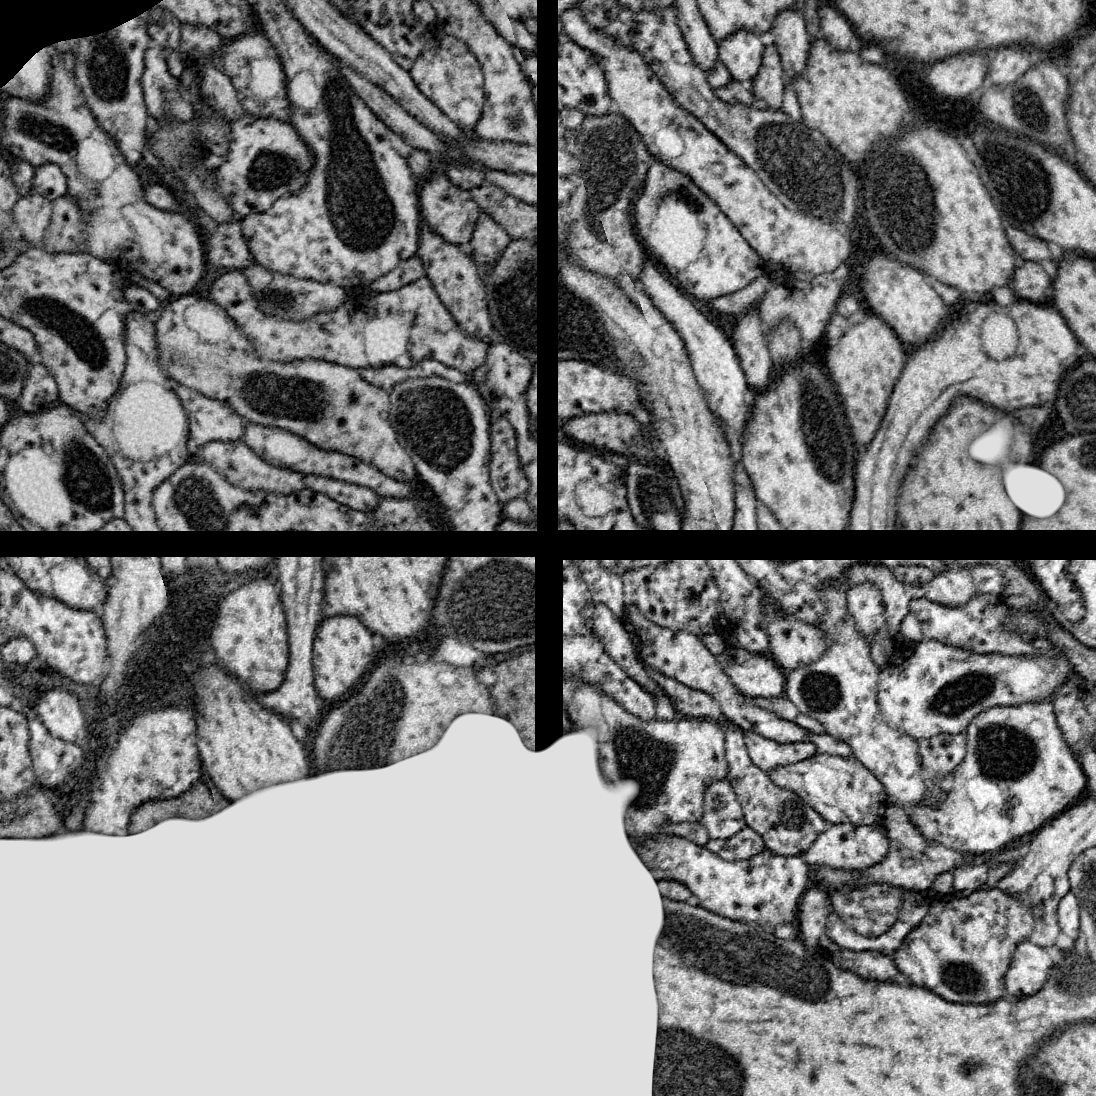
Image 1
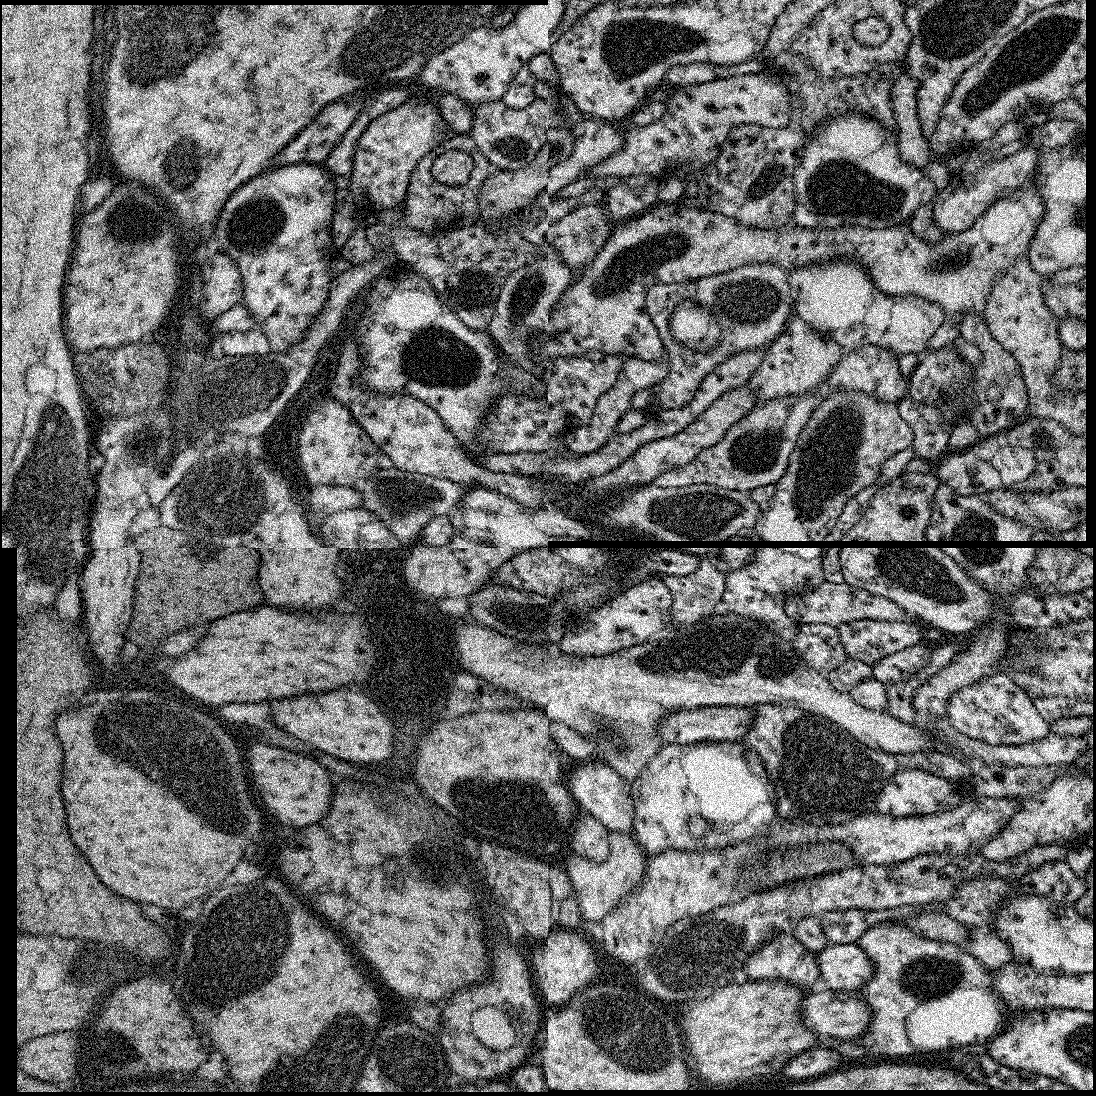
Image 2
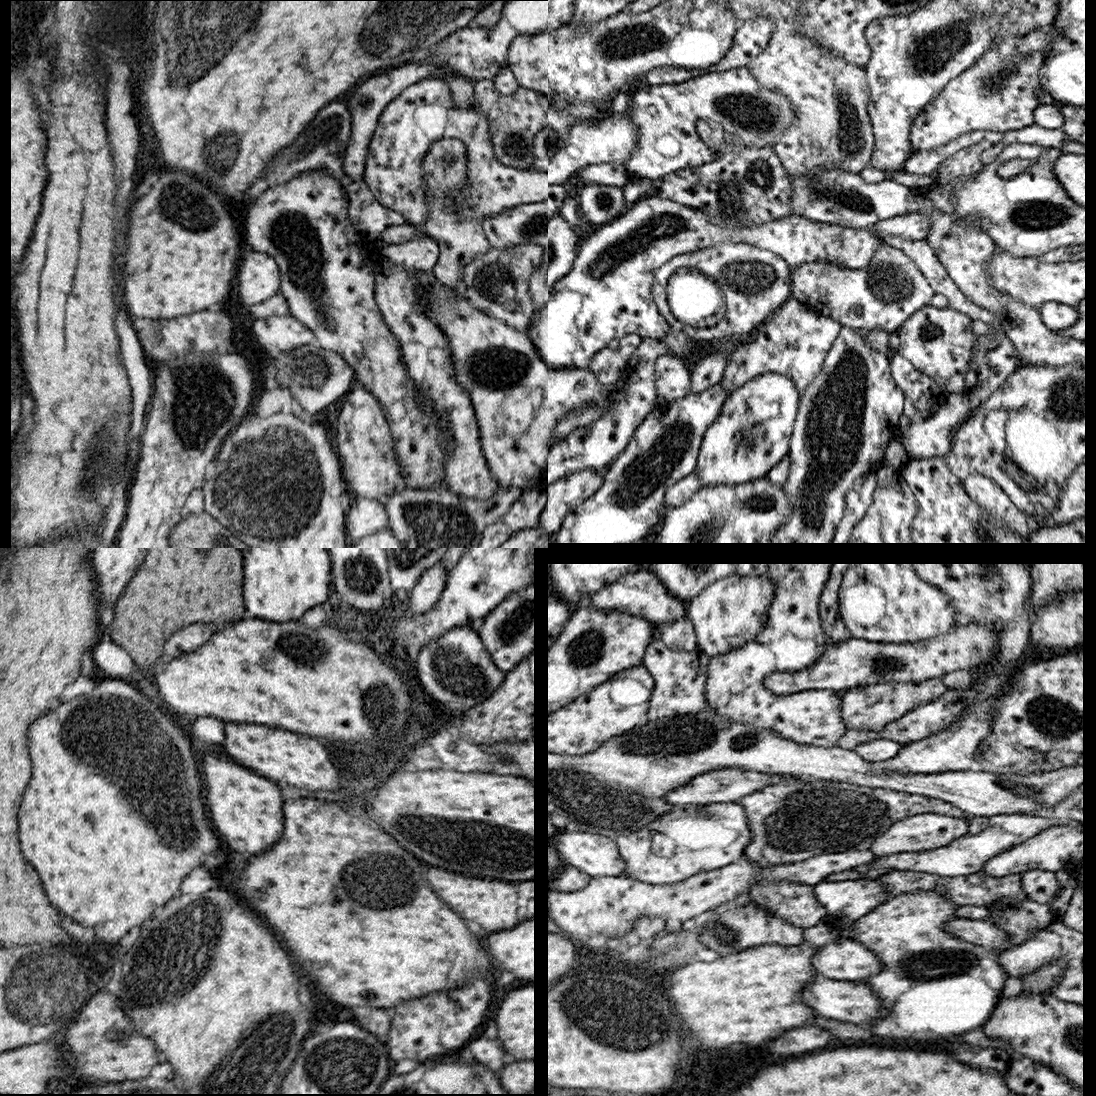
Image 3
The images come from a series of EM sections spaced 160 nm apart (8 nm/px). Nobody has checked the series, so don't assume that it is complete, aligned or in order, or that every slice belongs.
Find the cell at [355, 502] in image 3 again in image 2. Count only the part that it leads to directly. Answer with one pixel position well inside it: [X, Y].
[326, 500]

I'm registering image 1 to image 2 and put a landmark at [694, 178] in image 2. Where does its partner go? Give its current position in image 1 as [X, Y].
[722, 637]

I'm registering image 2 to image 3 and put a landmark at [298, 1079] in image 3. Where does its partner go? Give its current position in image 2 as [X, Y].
[363, 1069]

